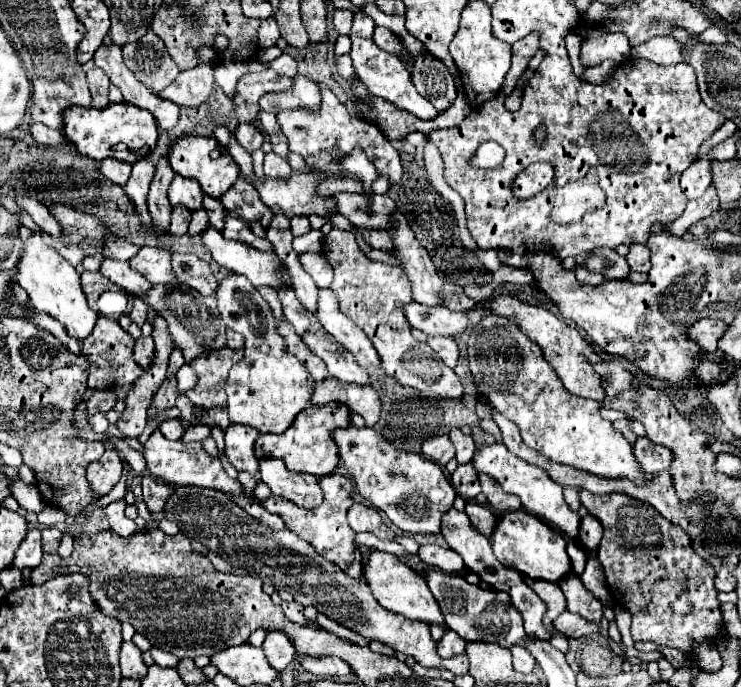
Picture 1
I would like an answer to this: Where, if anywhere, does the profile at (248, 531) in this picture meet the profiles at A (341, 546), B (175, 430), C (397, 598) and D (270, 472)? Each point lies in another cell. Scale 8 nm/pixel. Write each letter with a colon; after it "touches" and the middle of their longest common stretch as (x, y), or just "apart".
A: touches (314, 549)
B: apart
C: touches (388, 609)
D: apart

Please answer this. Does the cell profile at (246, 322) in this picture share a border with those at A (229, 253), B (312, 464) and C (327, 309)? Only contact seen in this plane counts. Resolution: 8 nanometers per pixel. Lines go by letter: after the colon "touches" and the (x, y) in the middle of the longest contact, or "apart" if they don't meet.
A: touches (246, 278)
B: touches (289, 426)
C: apart

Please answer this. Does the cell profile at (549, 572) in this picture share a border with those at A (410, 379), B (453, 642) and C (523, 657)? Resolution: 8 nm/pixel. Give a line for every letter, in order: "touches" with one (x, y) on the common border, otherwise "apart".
A: apart
B: apart
C: apart

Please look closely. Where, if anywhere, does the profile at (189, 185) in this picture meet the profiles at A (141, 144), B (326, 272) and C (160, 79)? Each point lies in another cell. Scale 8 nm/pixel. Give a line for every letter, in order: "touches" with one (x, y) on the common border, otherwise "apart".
A: apart
B: apart
C: apart

